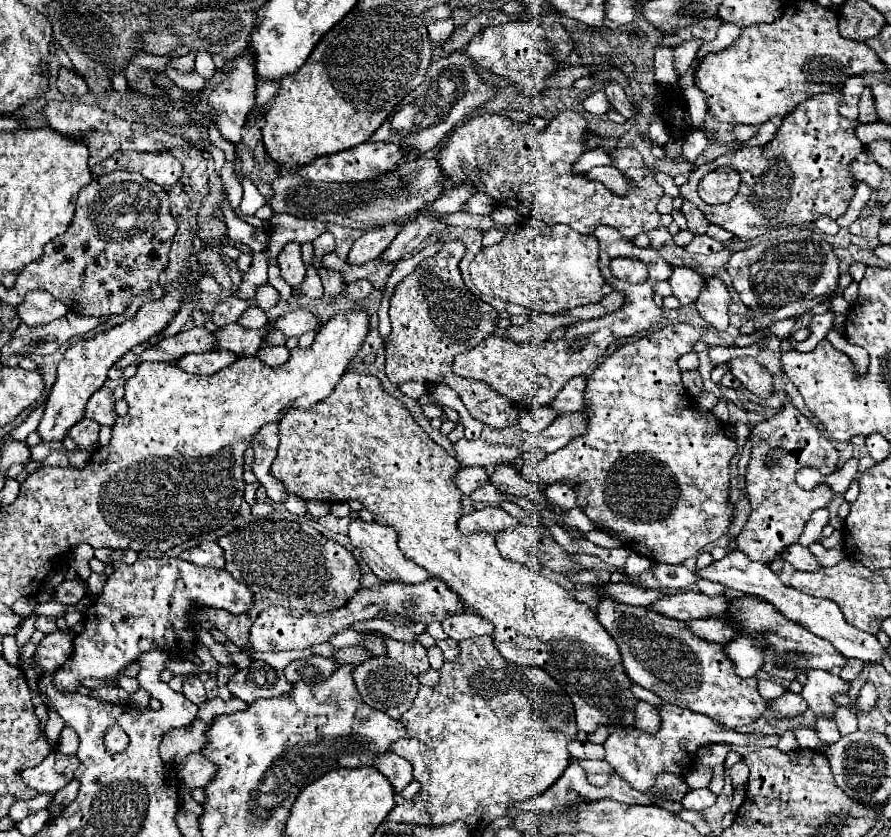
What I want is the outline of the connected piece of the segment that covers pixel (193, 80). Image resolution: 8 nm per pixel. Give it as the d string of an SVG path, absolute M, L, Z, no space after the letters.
M171 62L165 64L165 74L167 74L179 88L183 88L183 90L191 90L193 94L201 92L201 88L203 88L203 84L205 84L205 80L203 80L195 70L181 72L181 70L173 68Z

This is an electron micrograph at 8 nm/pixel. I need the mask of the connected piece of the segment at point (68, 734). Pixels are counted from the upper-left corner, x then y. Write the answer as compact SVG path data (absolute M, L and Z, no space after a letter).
M63 728L61 738L59 738L59 742L57 742L57 750L59 750L61 754L75 754L75 752L77 752L77 746L79 746L79 738L77 738L75 730Z

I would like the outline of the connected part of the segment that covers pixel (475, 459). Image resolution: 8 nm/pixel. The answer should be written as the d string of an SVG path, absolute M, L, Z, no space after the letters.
M483 438L477 440L459 440L455 444L457 460L461 466L497 466L497 464L509 464L515 458L521 456L519 446L507 446L507 444L489 444Z

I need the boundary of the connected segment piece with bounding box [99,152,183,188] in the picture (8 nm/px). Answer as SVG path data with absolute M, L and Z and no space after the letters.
M131 152L113 154L111 158L99 164L99 170L103 174L115 172L115 170L139 172L141 176L145 176L147 180L153 180L163 188L179 182L183 174L181 162L171 154L131 154Z

